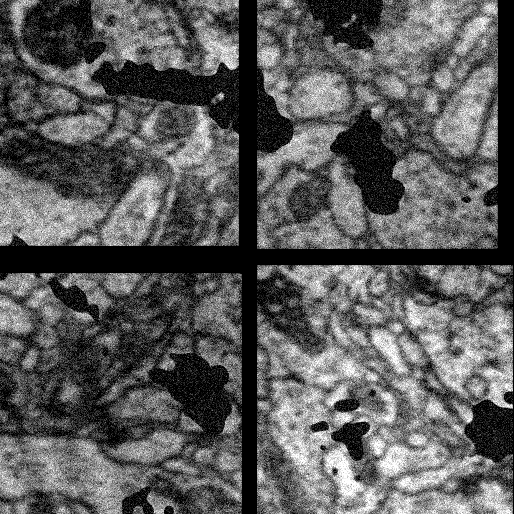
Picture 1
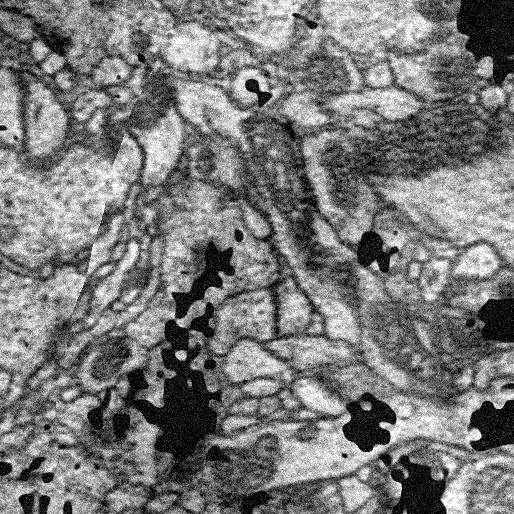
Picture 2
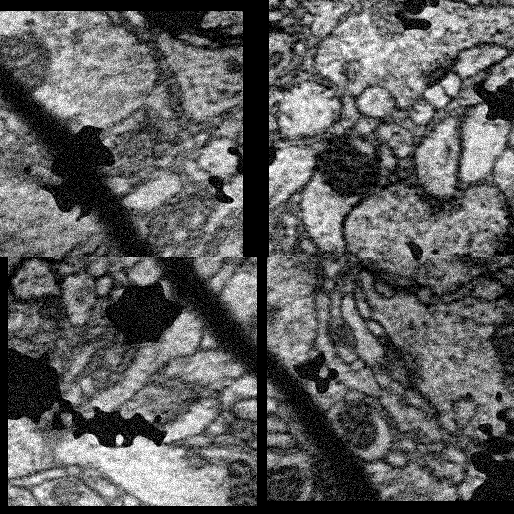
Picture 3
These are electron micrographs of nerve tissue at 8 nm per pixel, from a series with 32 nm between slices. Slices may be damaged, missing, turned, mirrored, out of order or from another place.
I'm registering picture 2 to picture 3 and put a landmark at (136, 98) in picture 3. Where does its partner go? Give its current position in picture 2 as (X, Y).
(333, 28)

